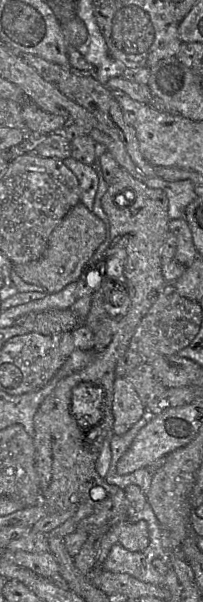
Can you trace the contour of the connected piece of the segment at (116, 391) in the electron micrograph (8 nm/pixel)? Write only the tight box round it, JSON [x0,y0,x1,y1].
[112,377,145,434]

